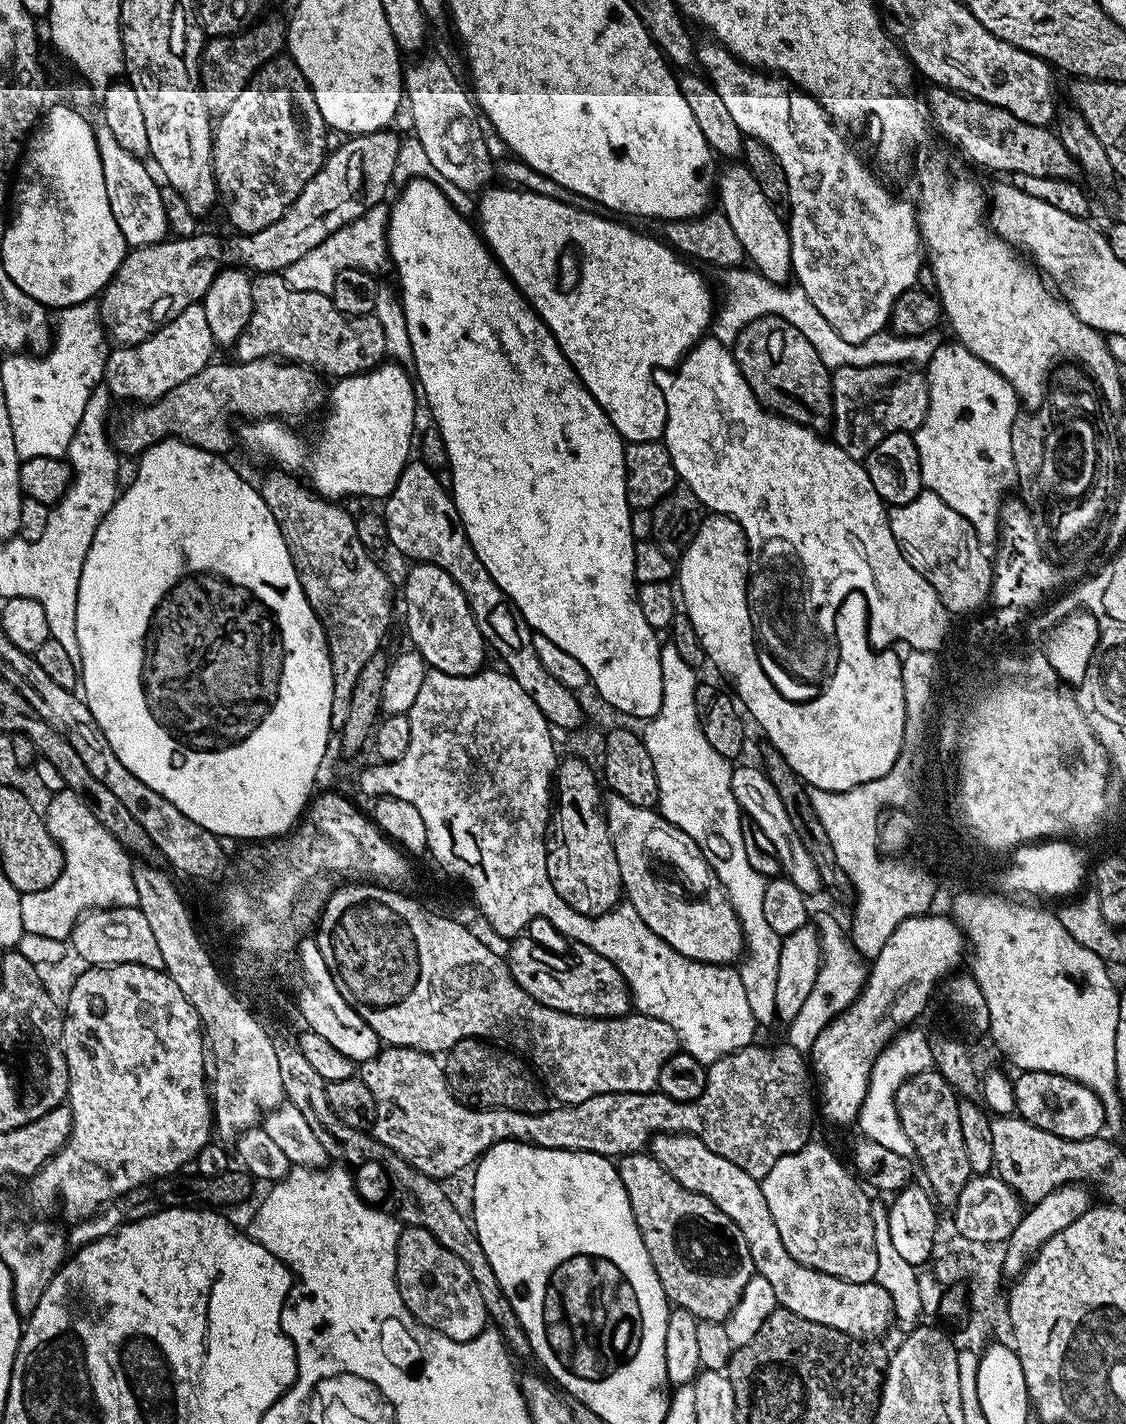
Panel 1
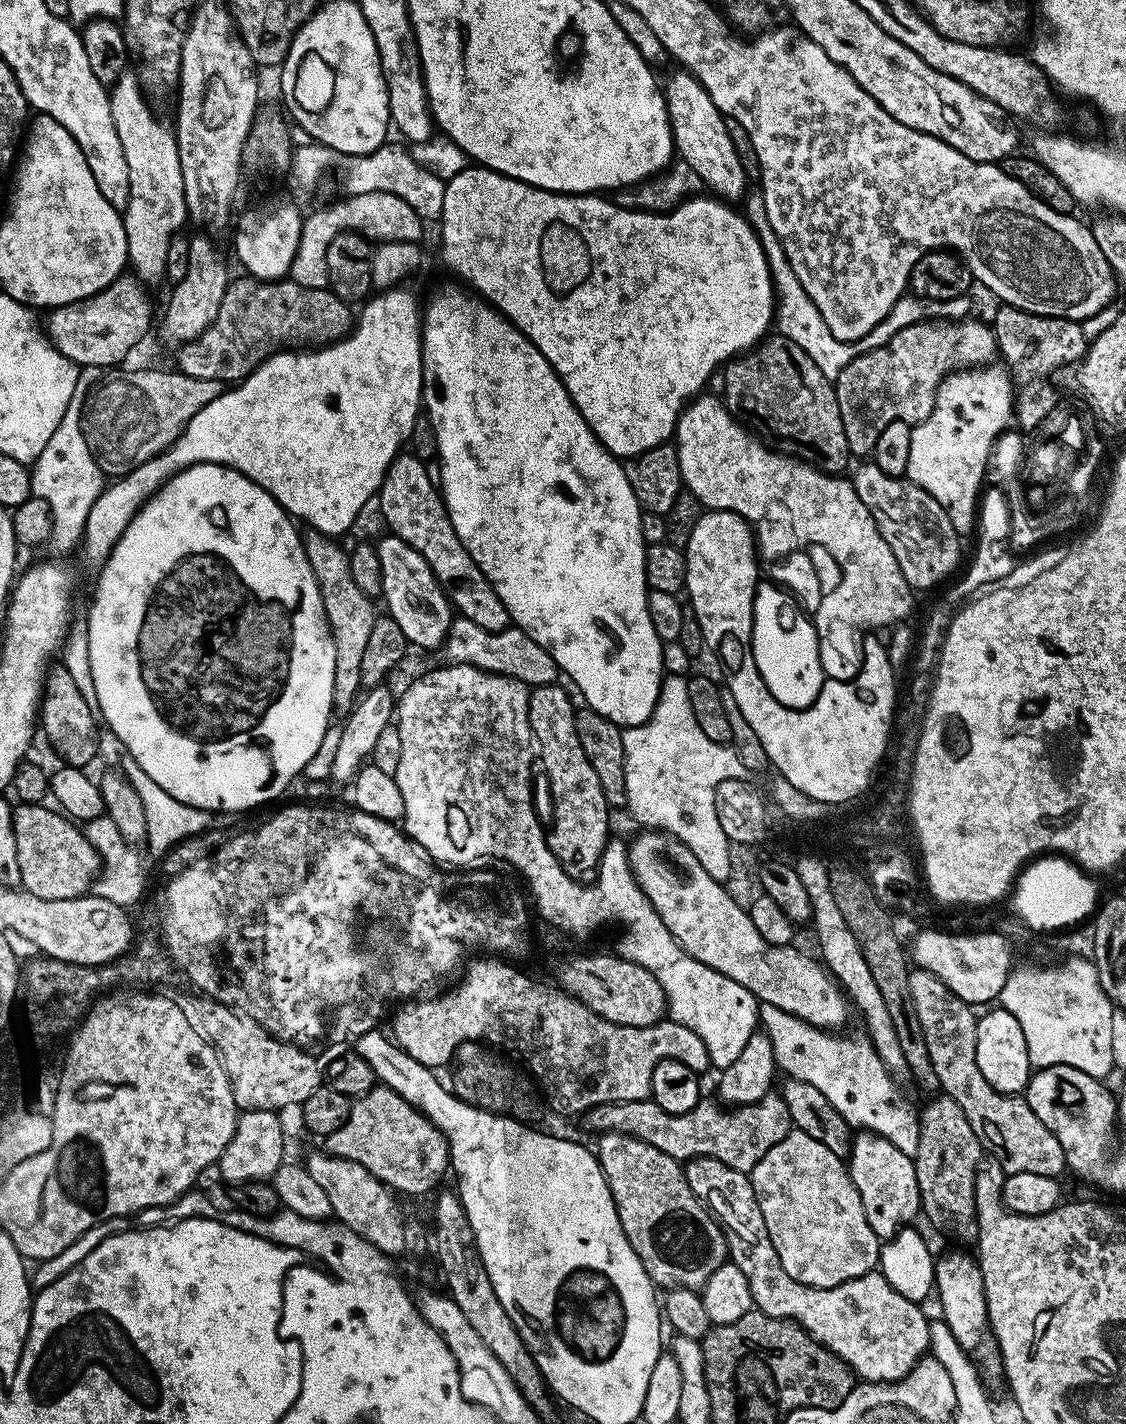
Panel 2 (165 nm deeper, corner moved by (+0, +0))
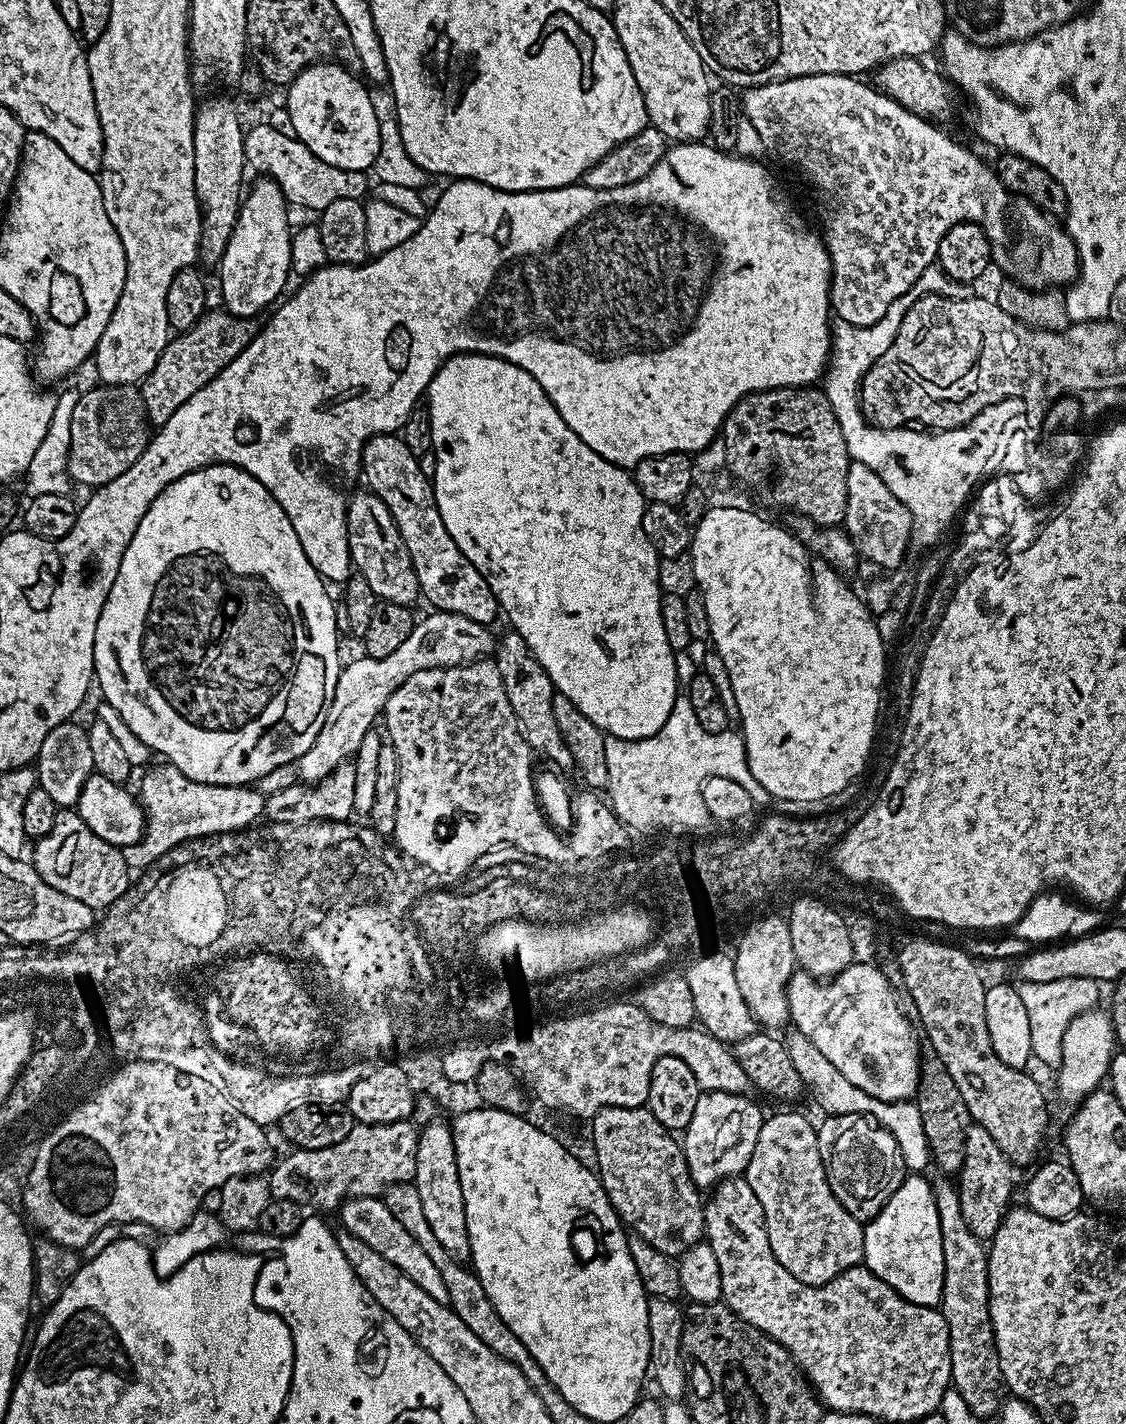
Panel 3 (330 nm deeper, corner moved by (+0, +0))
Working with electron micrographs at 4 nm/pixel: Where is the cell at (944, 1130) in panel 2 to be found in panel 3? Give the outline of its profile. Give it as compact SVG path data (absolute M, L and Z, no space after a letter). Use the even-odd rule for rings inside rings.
M972 1123L966 1130L966 1146L964 1147L964 1161L958 1173L958 1187L962 1202L962 1218L970 1228L974 1238L988 1242L998 1230L1004 1220L1012 1200L1012 1172L1014 1165L1002 1154L998 1142L990 1138L987 1130L982 1130L978 1123Z

